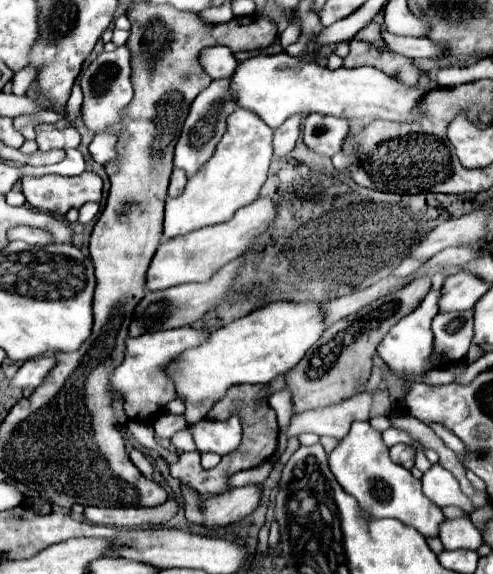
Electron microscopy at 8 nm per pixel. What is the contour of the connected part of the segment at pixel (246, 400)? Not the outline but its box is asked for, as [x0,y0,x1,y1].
[196,384,278,494]

